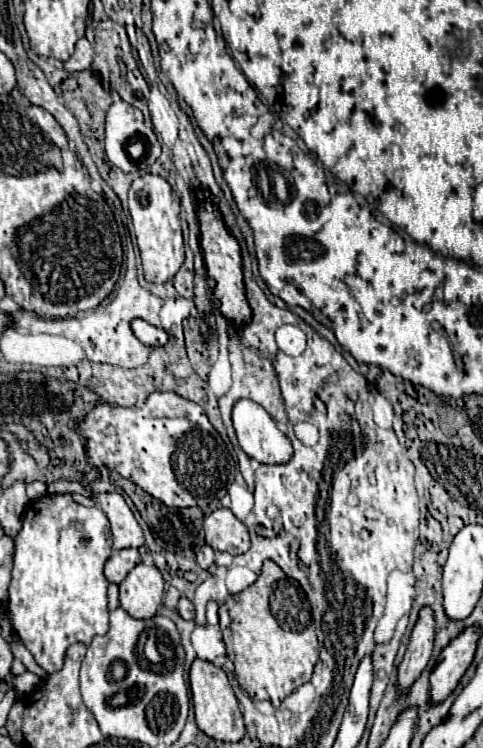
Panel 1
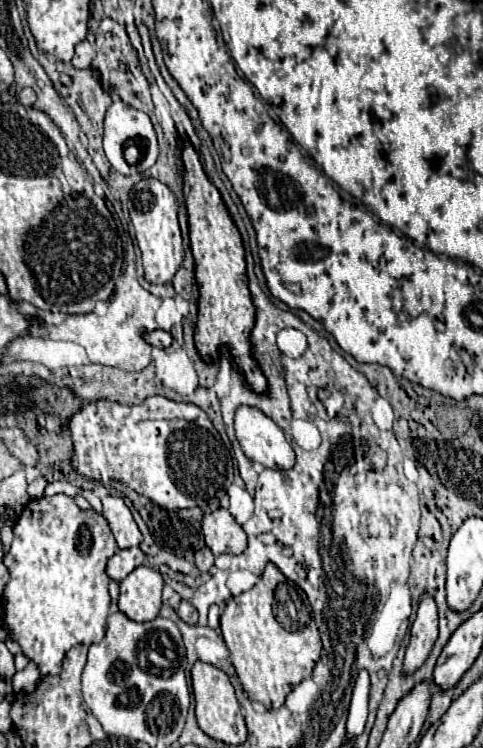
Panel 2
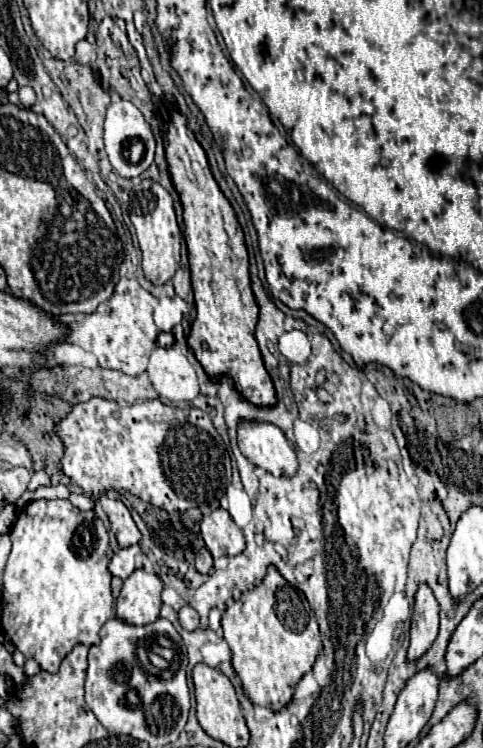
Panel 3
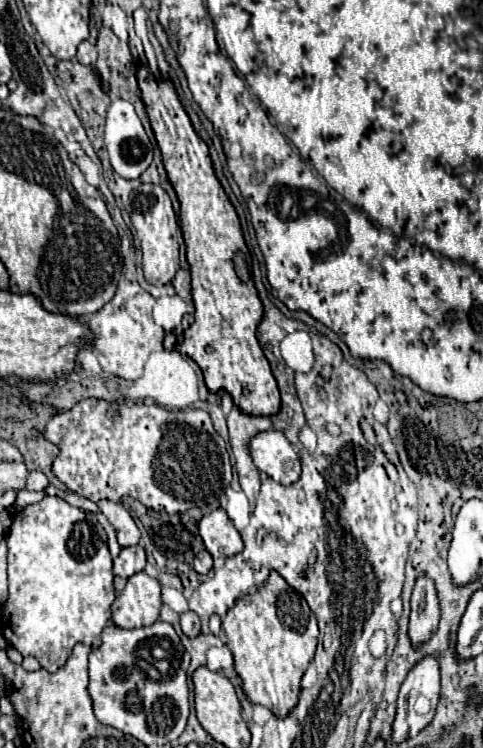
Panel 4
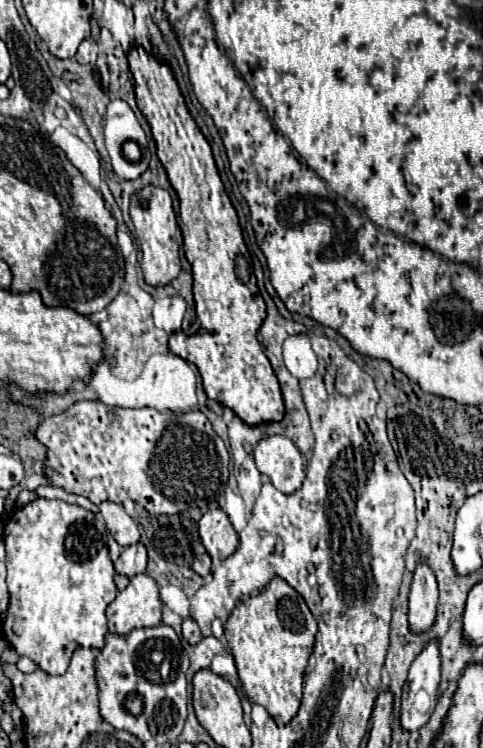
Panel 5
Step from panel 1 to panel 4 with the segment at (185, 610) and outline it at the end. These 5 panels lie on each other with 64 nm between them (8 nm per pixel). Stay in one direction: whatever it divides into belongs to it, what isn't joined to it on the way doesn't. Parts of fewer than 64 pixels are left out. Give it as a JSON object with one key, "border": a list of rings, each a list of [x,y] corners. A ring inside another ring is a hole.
{"border":[[[186,612],[180,616],[180,626],[182,626],[182,632],[188,636],[188,638],[196,638],[200,634],[200,620],[194,612]]]}

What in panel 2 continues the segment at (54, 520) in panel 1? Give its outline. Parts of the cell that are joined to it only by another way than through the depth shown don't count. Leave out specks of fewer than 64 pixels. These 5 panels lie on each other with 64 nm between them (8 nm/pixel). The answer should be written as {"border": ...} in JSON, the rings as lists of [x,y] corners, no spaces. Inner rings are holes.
{"border":[[[68,496],[34,498],[22,510],[14,526],[14,542],[4,558],[10,580],[4,588],[4,624],[20,644],[26,658],[38,664],[42,674],[58,674],[66,652],[76,644],[96,644],[104,638],[104,624],[110,610],[106,562],[114,556],[116,540],[104,516],[94,510],[80,510]]]}

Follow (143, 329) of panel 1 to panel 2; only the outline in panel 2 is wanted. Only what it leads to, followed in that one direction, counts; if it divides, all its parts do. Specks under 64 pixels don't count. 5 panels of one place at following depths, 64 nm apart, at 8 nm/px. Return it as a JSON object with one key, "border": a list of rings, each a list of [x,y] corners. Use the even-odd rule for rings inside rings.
{"border":[[[156,330],[156,332],[150,332],[148,334],[148,342],[152,346],[158,346],[158,348],[168,348],[172,344],[172,336],[170,332],[164,332],[164,330]]]}

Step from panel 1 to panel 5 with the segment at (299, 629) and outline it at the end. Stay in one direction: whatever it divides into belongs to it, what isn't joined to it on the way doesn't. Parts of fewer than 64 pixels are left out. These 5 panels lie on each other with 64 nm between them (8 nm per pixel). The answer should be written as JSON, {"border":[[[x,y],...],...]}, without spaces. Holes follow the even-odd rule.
{"border":[[[276,576],[258,596],[240,602],[224,628],[248,700],[264,706],[278,726],[288,724],[300,708],[304,670],[318,632],[304,598]]]}

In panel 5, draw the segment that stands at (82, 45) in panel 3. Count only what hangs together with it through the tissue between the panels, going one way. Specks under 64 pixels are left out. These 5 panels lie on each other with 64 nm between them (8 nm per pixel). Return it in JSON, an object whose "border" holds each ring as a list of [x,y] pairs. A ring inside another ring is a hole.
{"border":[[[90,38],[84,40],[78,48],[78,54],[76,54],[76,60],[80,64],[94,64],[96,62],[96,56],[98,56],[98,46],[96,42],[92,42]]]}

